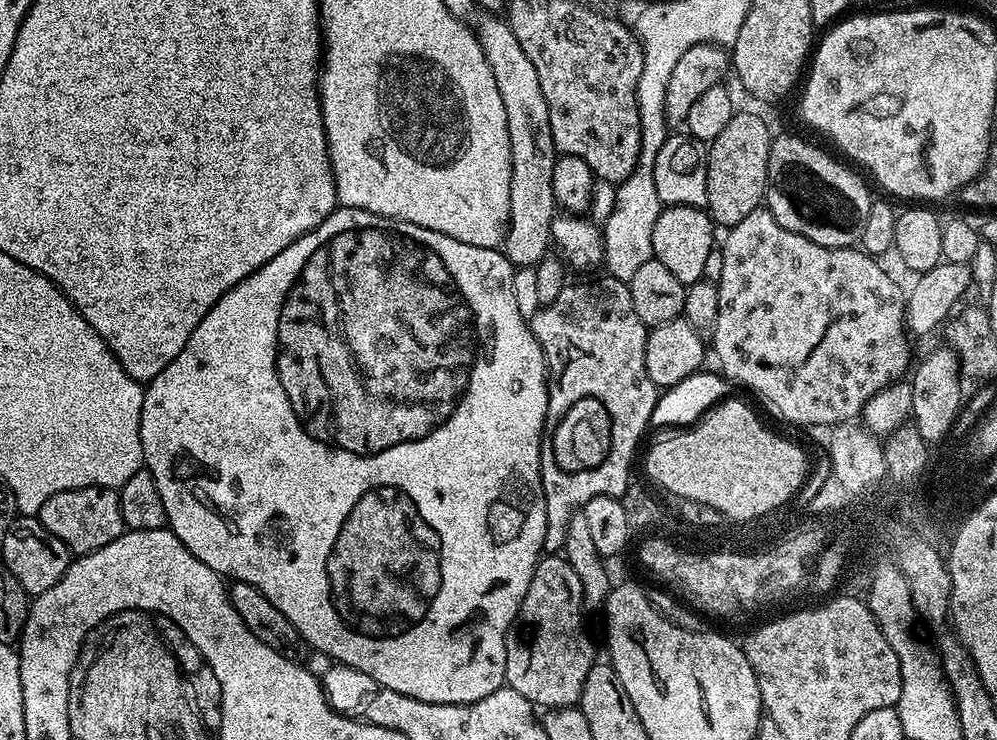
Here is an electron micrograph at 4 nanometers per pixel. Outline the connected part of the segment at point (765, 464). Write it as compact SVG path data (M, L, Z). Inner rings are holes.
M732 399L721 400L701 416L697 423L677 431L677 436L668 436L665 440L658 441L649 450L648 457L644 460L644 468L654 483L665 488L665 493L704 503L732 522L759 521L766 514L766 510L774 510L785 498L791 498L788 492L796 489L796 480L800 480L800 476L806 472L804 452L798 445L783 440L776 432L771 432L756 417L756 412L750 405Z

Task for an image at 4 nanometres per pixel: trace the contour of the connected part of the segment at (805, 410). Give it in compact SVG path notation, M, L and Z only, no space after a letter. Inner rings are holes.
M761 206L750 210L750 214L746 214L746 218L742 218L742 222L738 222L733 228L727 229L728 236L722 244L722 276L716 284L718 290L718 322L716 329L710 341L711 347L716 347L716 356L720 359L719 371L723 373L729 381L741 384L744 388L752 388L752 392L758 399L764 403L764 408L772 416L777 416L780 420L789 420L792 424L816 424L815 426L827 426L829 424L847 424L855 421L861 415L866 406L866 402L870 402L870 398L874 398L874 394L878 394L878 390L882 390L887 384L895 384L897 380L901 379L909 371L908 368L908 340L910 341L910 333L904 323L904 301L906 299L905 289L899 288L896 285L896 280L883 268L879 259L873 258L867 252L861 250L859 247L853 246L850 248L827 248L826 246L818 246L818 242L810 242L810 238L802 238L802 234L794 234L790 230L786 230L774 218L774 214L768 211L767 207Z

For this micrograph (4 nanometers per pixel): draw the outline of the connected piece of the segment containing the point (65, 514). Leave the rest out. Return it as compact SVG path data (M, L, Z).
M86 486L78 490L62 490L62 494L54 494L54 498L46 498L46 502L42 502L38 518L44 529L61 540L72 554L96 552L126 531L120 494L114 488Z

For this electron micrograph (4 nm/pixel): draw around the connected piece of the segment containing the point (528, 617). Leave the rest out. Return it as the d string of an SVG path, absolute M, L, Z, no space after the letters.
M544 554L536 563L534 570L534 578L530 578L530 590L526 590L526 598L522 598L522 606L516 615L516 621L512 623L512 629L508 632L506 638L506 674L504 675L507 687L518 690L518 694L522 694L522 698L526 698L534 706L541 704L541 709L550 708L571 708L579 705L580 695L582 694L582 682L586 682L586 674L590 674L594 661L597 659L596 648L592 645L590 637L584 633L584 615L586 609L584 606L584 595L582 594L582 582L578 582L578 574L574 574L574 566L570 566L570 562L564 559L560 554Z

